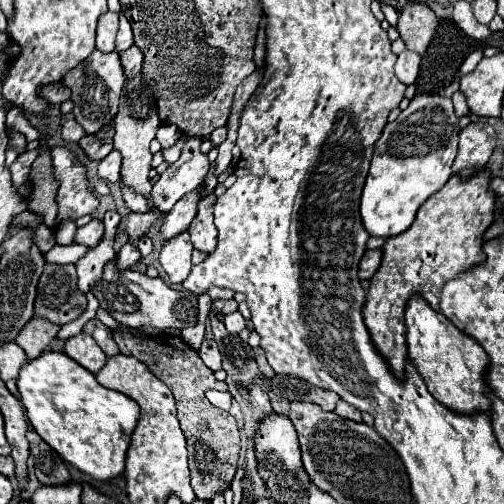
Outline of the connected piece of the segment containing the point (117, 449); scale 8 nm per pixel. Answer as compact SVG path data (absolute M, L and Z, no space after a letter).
M45 351L37 359L27 361L17 377L17 389L19 401L25 407L25 415L33 429L37 431L37 435L51 449L55 449L67 463L75 465L79 471L99 481L109 481L125 471L125 453L139 421L139 405L133 399L129 399L123 393L105 389L103 385L97 383L93 373L89 373L69 355L57 351Z

